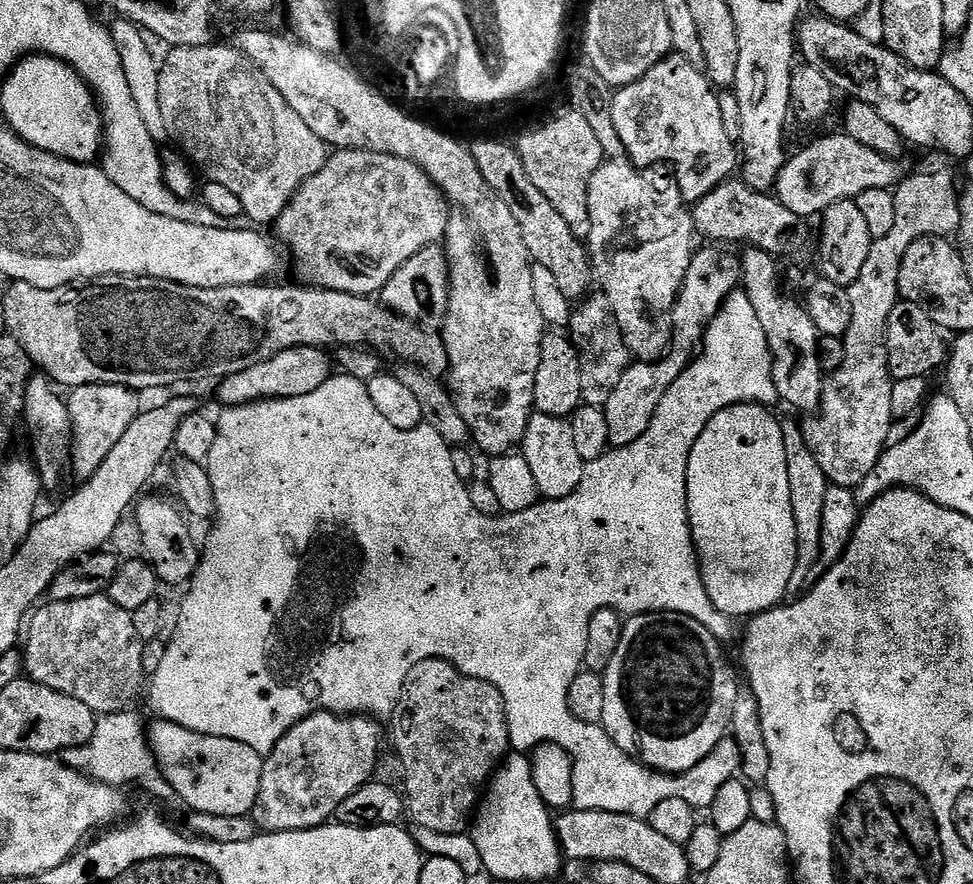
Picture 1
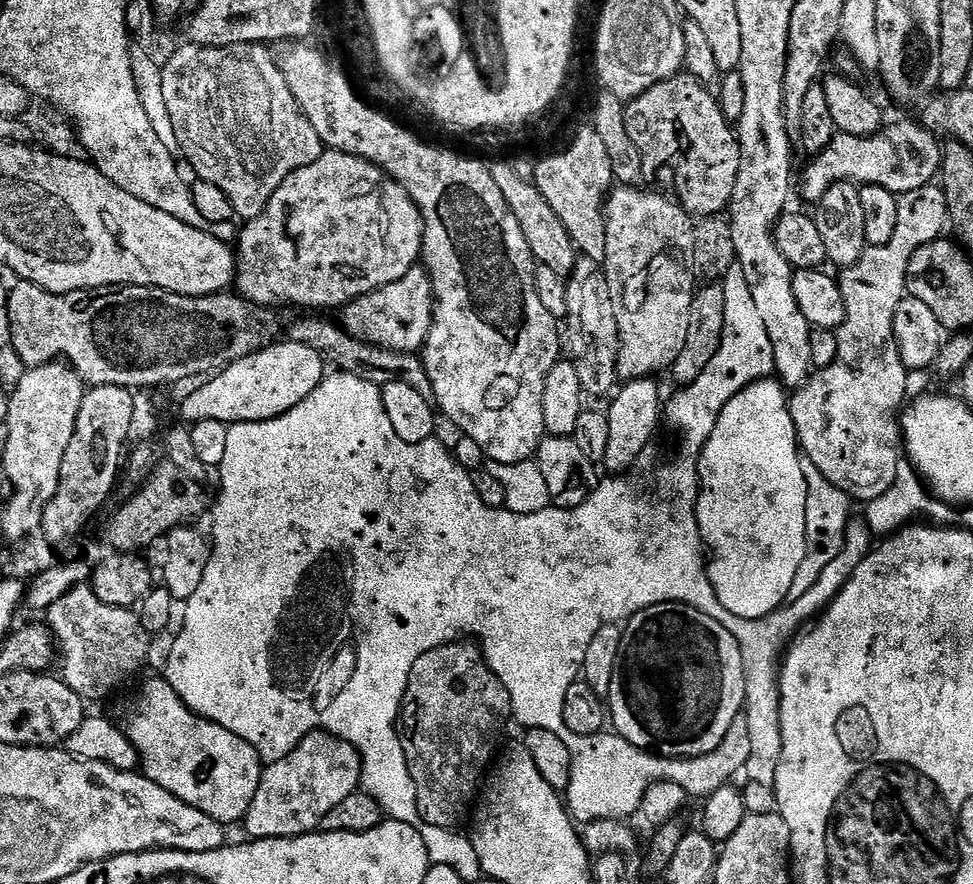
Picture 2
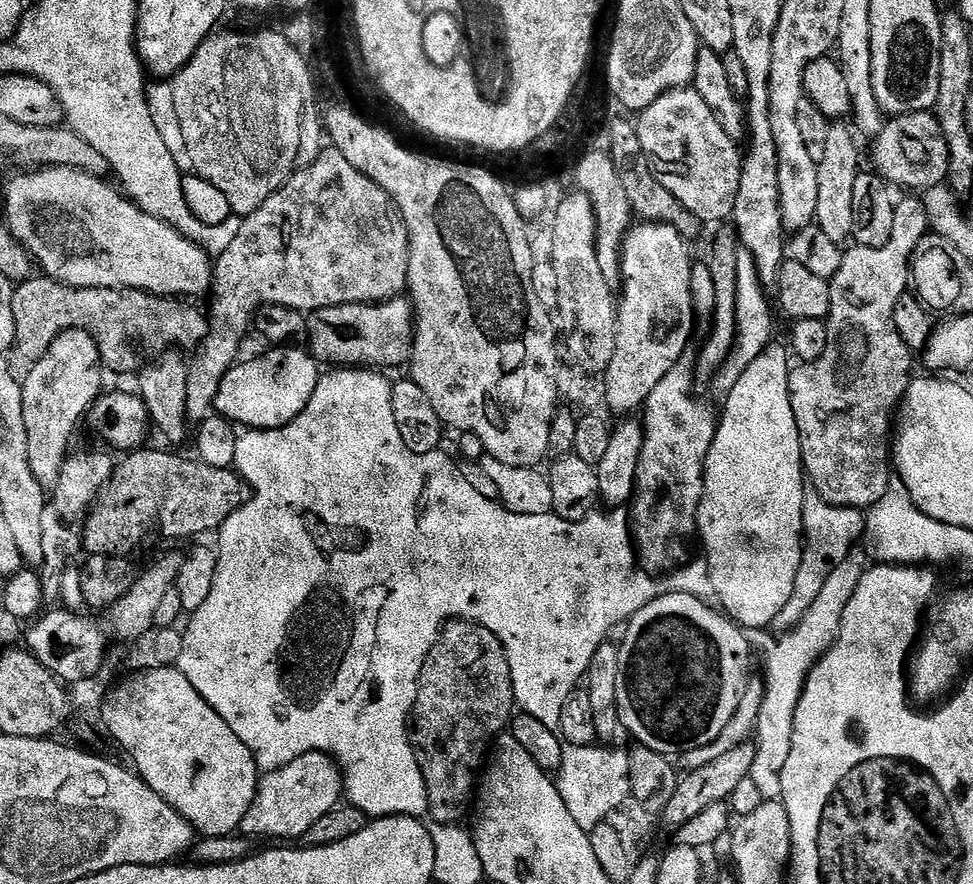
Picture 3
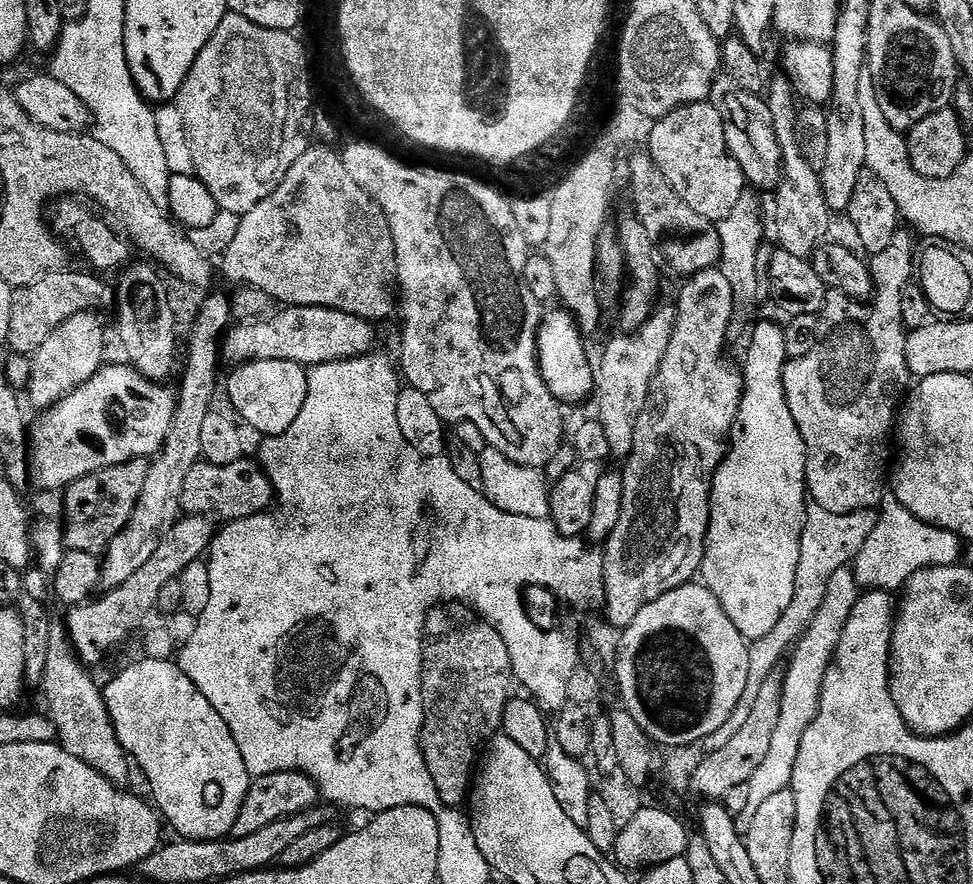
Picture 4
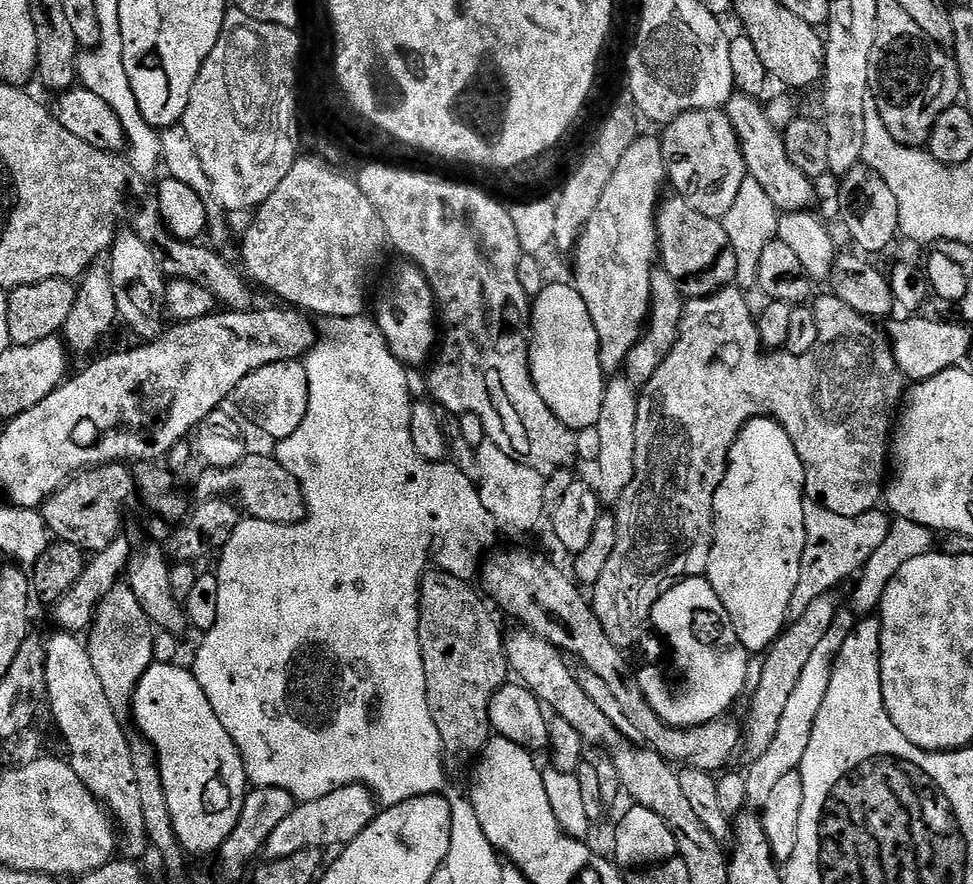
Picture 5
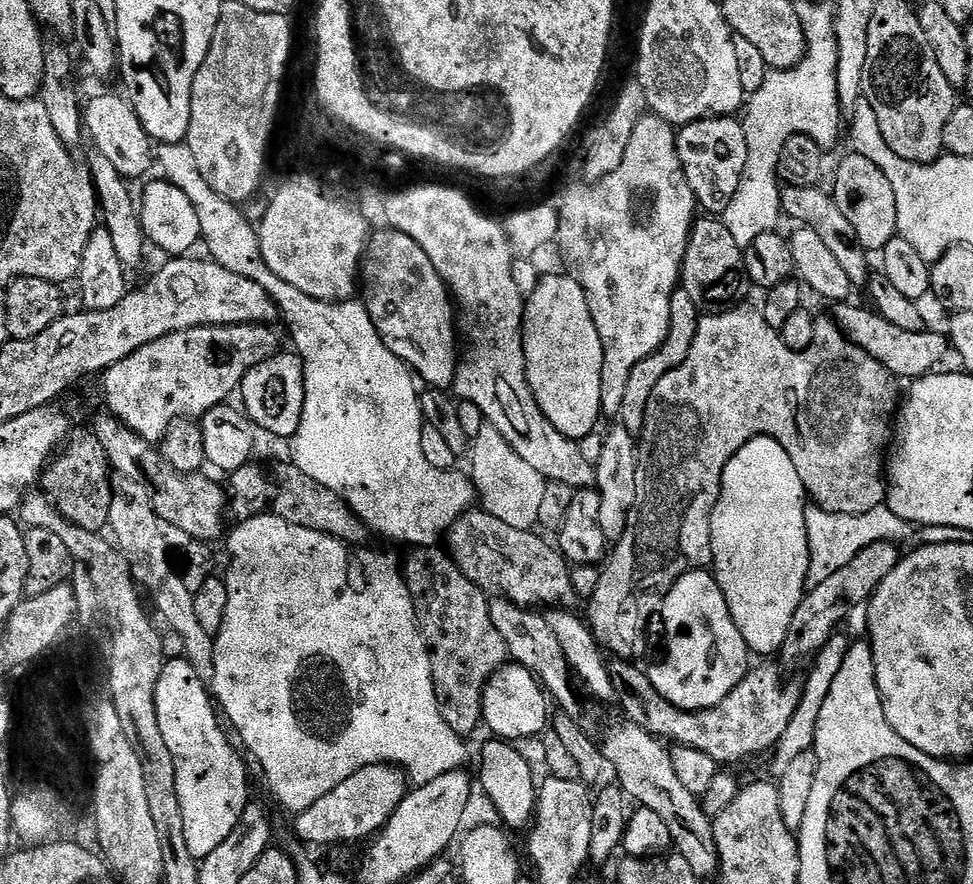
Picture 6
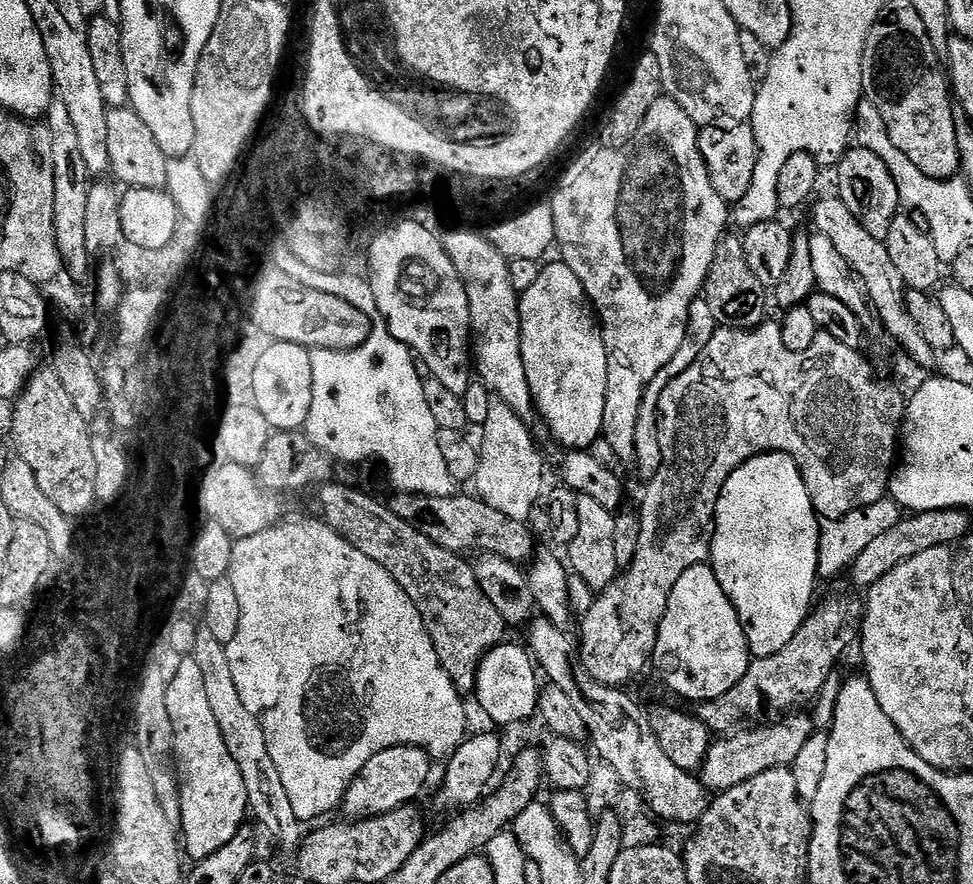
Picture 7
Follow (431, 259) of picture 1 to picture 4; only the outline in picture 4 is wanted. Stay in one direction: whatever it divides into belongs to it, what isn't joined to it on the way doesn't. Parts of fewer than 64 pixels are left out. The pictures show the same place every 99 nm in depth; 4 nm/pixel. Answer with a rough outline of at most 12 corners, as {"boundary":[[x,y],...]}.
{"boundary":[[309,304],[237,323],[222,356],[236,366],[305,366],[367,356],[373,321]]}

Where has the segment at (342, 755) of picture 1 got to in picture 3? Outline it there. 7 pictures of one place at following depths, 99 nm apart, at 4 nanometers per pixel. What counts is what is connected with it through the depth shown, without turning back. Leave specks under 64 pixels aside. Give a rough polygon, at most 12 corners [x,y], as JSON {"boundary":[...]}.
{"boundary":[[324,752],[259,777],[239,831],[299,841],[338,807]]}

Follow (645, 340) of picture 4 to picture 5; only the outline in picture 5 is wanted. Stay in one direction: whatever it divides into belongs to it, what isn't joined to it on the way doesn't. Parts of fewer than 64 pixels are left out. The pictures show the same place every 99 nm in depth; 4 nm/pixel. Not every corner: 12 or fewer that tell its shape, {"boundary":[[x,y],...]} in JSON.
{"boundary":[[605,383],[594,463],[601,505],[619,504],[634,478],[638,388]]}

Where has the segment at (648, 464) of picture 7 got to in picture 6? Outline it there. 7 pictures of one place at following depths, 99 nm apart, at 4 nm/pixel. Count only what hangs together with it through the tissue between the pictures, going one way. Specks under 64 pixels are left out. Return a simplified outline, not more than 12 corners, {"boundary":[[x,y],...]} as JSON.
{"boundary":[[683,290],[672,295],[670,334],[630,370],[619,423],[643,433],[654,386],[694,346],[702,309]]}

